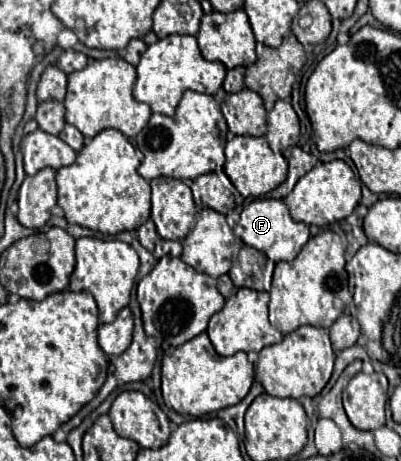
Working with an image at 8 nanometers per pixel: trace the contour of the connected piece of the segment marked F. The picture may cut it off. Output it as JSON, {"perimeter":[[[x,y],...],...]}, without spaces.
{"perimeter":[[[259,198],[259,200],[249,202],[243,208],[241,220],[233,228],[233,232],[247,246],[253,246],[253,248],[261,250],[273,262],[291,262],[309,240],[309,226],[303,224],[303,222],[293,222],[285,202],[275,200],[275,198],[263,198],[263,200]]]}

